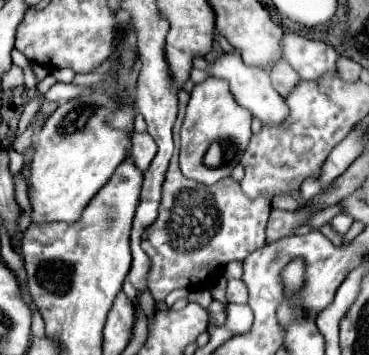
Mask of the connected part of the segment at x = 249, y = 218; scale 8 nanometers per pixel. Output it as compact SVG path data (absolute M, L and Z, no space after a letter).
M186 91L178 93L178 119L174 125L174 157L170 161L170 167L166 171L166 179L162 185L162 201L160 201L160 215L156 219L156 223L152 227L146 229L146 239L142 239L142 249L148 253L148 257L152 259L152 271L148 277L148 287L150 293L154 297L154 301L164 303L166 295L172 289L178 287L202 287L202 285L210 285L216 281L216 277L222 273L222 269L230 263L230 261L244 261L244 257L248 257L248 253L254 253L256 249L266 245L266 223L268 223L268 215L270 215L270 203L266 199L256 199L250 201L242 189L240 183L236 183L234 179L222 179L216 185L208 187L208 185L200 185L192 179L186 179L180 173L178 167L178 147L180 147L180 125L184 119L184 111L186 111L186 103L188 103L190 95Z

